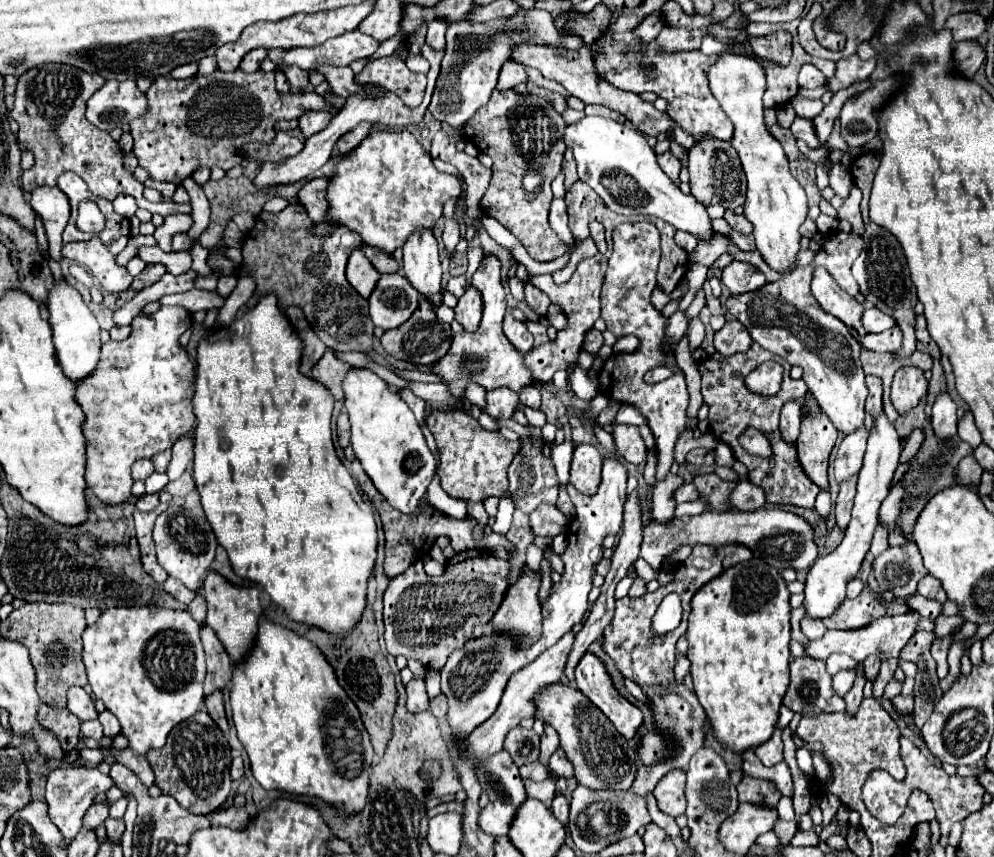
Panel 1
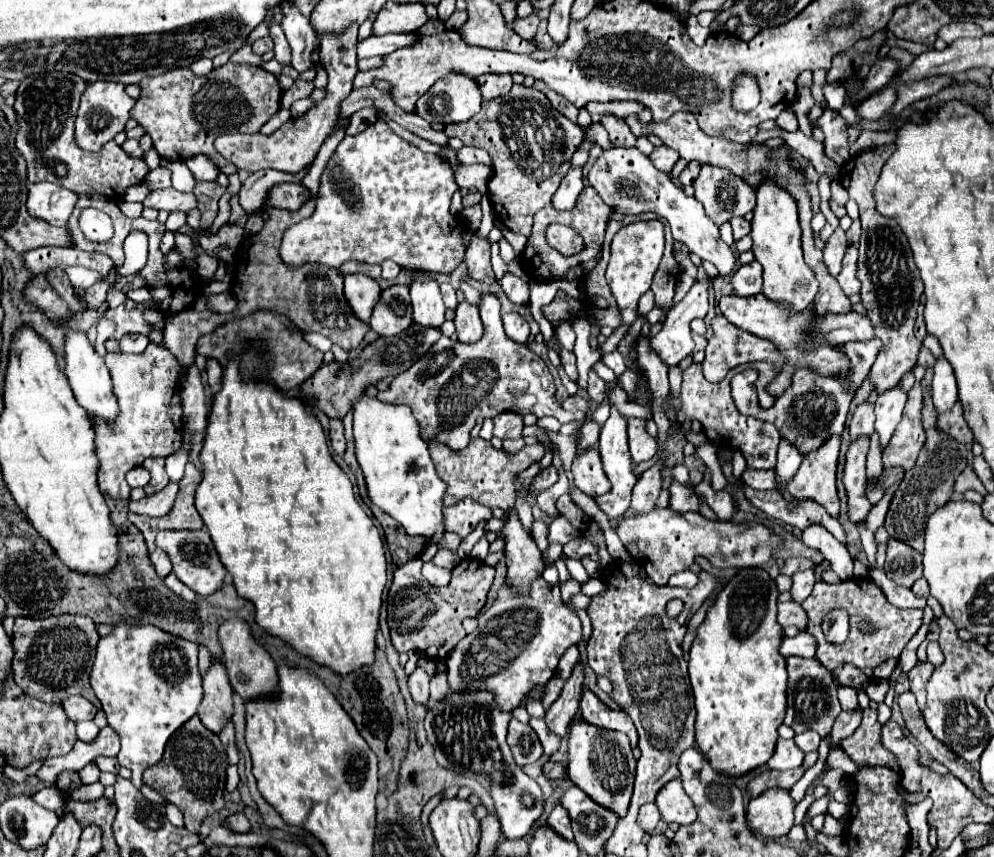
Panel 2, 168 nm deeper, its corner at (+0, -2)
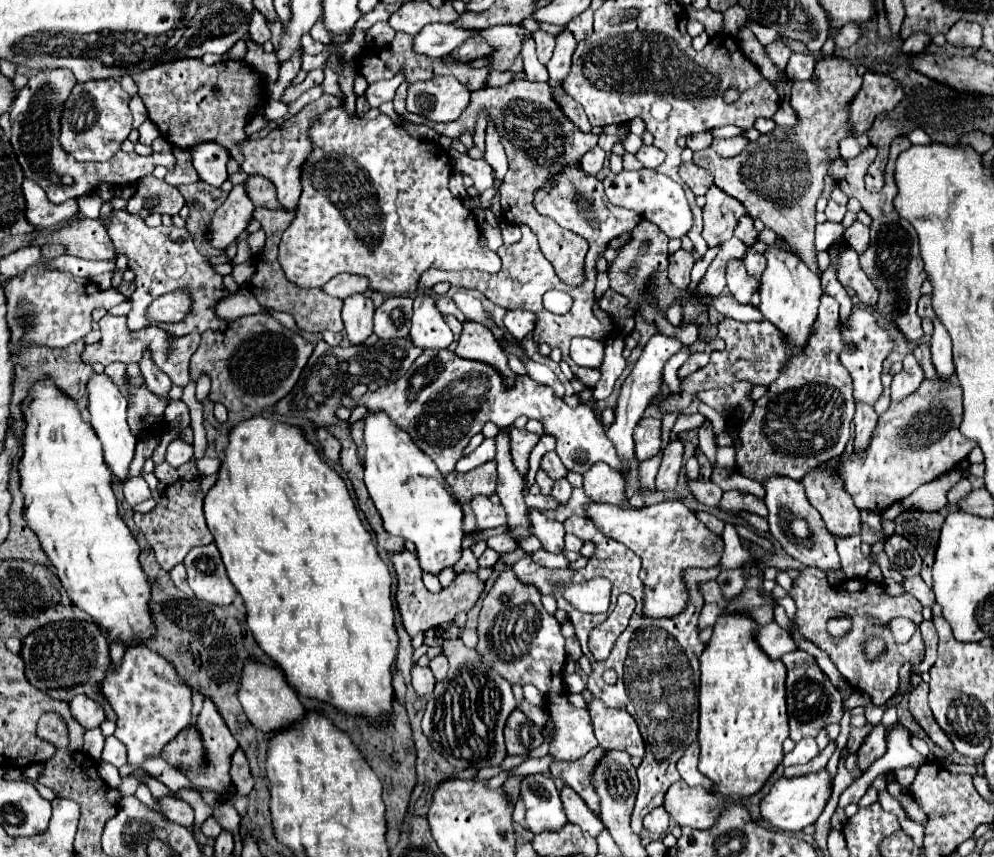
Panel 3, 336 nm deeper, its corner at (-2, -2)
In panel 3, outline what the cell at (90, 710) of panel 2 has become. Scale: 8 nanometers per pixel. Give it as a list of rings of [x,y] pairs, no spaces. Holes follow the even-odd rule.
[[[85,694],[75,696],[75,698],[69,702],[69,706],[71,706],[73,718],[77,718],[77,722],[85,726],[85,730],[99,728],[101,722],[105,720],[105,714],[103,714],[103,708],[99,706],[99,702],[87,698]]]

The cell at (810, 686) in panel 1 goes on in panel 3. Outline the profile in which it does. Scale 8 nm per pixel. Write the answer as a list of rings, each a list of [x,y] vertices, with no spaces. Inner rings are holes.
[[[793,650],[779,658],[787,668],[787,712],[789,712],[789,726],[791,726],[791,740],[799,742],[809,736],[817,736],[823,726],[833,722],[841,722],[843,706],[841,706],[841,692],[831,684],[827,674],[817,666],[815,658],[803,650]]]

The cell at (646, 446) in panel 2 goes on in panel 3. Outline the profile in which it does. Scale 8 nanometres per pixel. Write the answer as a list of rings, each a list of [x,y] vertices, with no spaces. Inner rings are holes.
[[[645,418],[635,426],[635,456],[639,460],[649,460],[661,452],[661,420]]]

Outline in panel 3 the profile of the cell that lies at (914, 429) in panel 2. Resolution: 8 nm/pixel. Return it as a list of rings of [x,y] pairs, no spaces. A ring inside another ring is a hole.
[[[953,374],[951,380],[925,380],[907,400],[893,402],[879,416],[865,458],[859,458],[853,452],[849,460],[839,462],[837,476],[841,478],[845,492],[851,494],[859,510],[881,514],[891,504],[913,494],[921,484],[955,470],[977,446],[977,442],[971,442],[959,432],[961,420],[963,406],[957,376]]]

